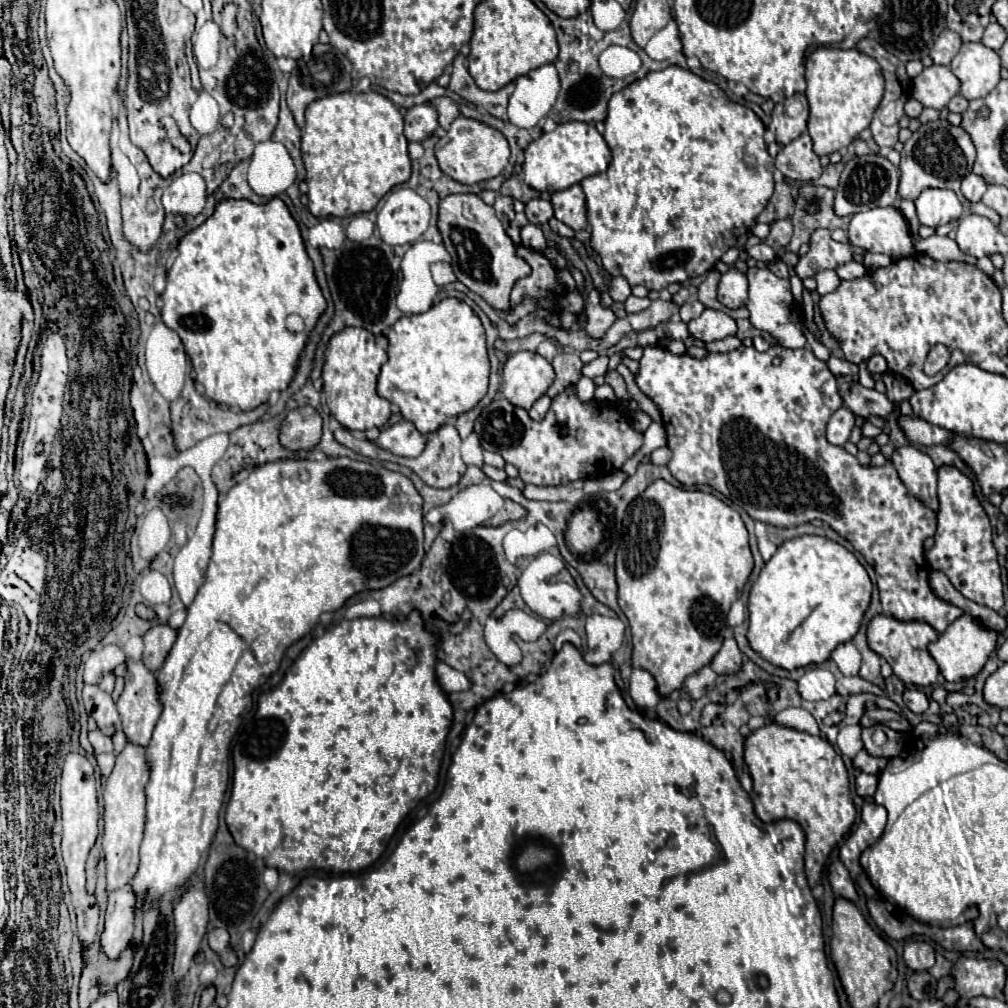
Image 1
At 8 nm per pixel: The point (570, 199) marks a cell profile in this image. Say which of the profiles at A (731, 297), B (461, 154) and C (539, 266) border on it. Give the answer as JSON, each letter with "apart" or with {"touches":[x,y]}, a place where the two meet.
{"A":"apart","B":"apart","C":"apart"}

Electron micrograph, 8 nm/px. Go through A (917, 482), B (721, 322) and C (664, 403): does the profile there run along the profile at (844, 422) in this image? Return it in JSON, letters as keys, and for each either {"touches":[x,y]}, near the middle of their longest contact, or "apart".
{"A":"apart","B":"apart","C":{"touches":[826,426]}}

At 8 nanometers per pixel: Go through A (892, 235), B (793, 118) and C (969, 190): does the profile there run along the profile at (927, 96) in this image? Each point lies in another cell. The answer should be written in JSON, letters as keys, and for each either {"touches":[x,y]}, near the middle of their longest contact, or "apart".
{"A":"apart","B":"apart","C":"apart"}

